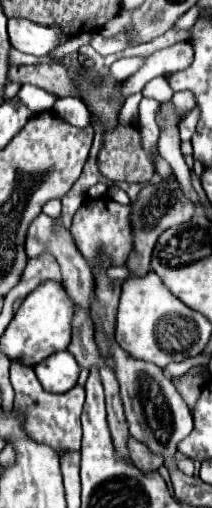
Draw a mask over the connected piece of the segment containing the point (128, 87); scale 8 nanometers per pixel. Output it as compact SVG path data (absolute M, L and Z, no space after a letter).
M179 42L173 44L169 48L163 48L159 52L155 52L153 56L149 56L145 60L145 64L141 66L139 72L135 72L133 76L129 76L123 84L121 84L121 100L125 100L127 96L141 92L143 86L155 78L155 76L163 76L165 72L179 72L189 68L189 64L193 62L193 46L189 42Z

